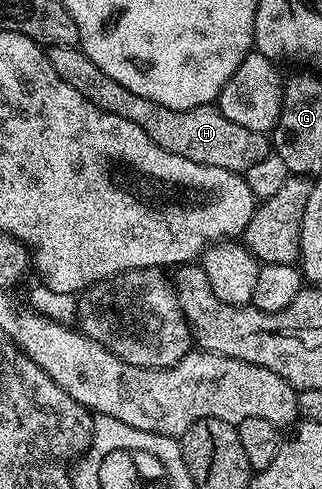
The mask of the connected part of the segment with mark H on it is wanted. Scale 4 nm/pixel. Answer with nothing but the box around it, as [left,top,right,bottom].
[46,46,273,174]

